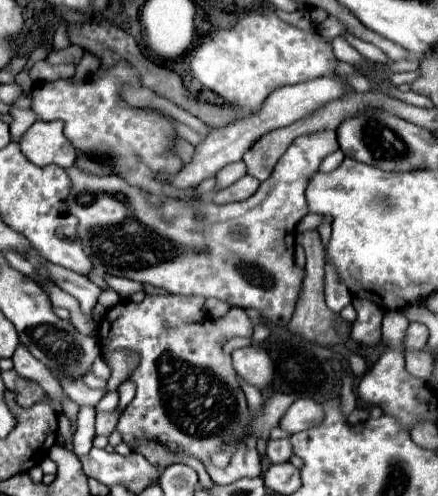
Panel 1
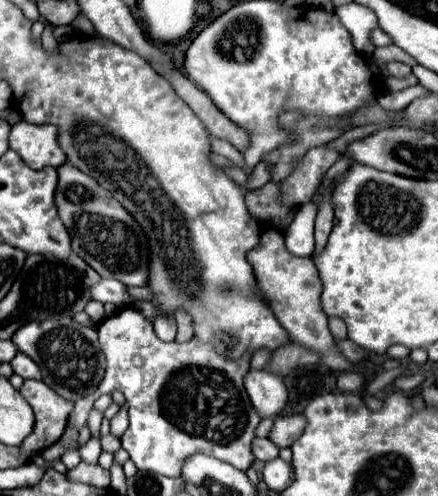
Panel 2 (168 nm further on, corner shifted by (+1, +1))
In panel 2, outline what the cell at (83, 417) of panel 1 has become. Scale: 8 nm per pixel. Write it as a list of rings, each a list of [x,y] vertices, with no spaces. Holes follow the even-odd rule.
[[[91,436],[89,442],[85,442],[85,444],[79,448],[79,452],[81,452],[83,462],[87,462],[87,464],[95,464],[97,458],[99,458],[99,454],[101,454],[99,438],[97,438],[97,436]]]

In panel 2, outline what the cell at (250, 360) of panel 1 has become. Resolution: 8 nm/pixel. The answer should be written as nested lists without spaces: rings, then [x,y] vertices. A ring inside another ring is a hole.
[[[249,368],[249,372],[243,378],[243,384],[253,408],[261,414],[261,418],[275,418],[277,414],[281,414],[281,410],[287,404],[287,388],[281,376],[269,370]]]

